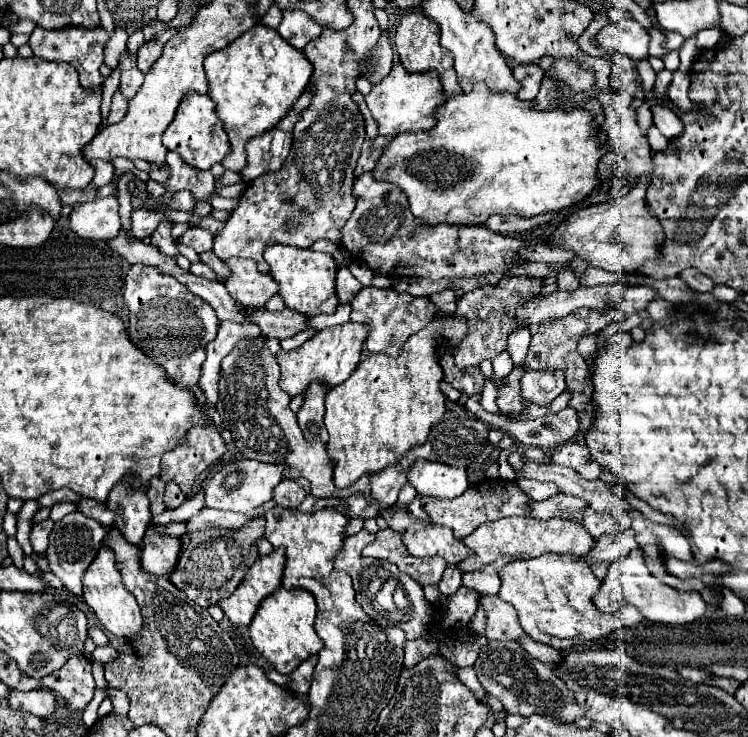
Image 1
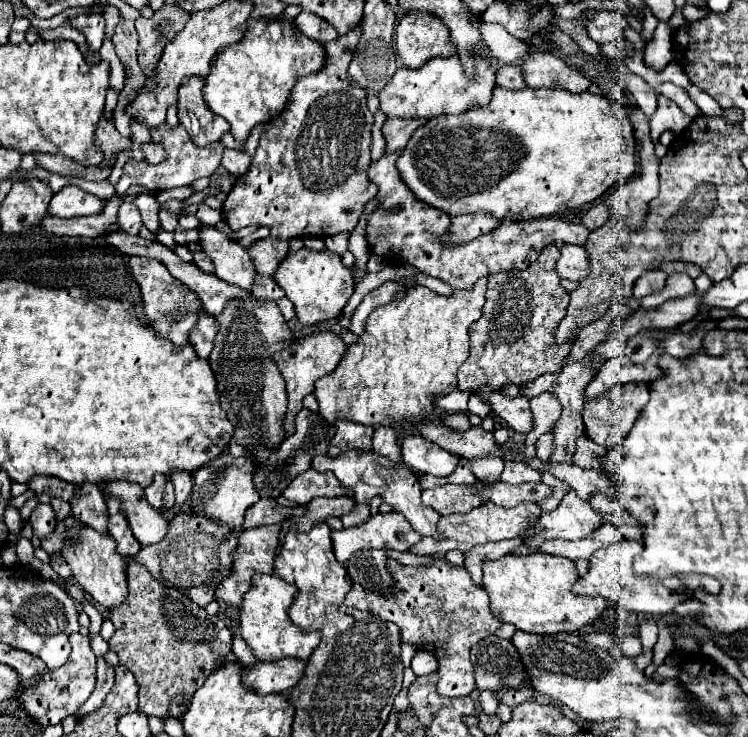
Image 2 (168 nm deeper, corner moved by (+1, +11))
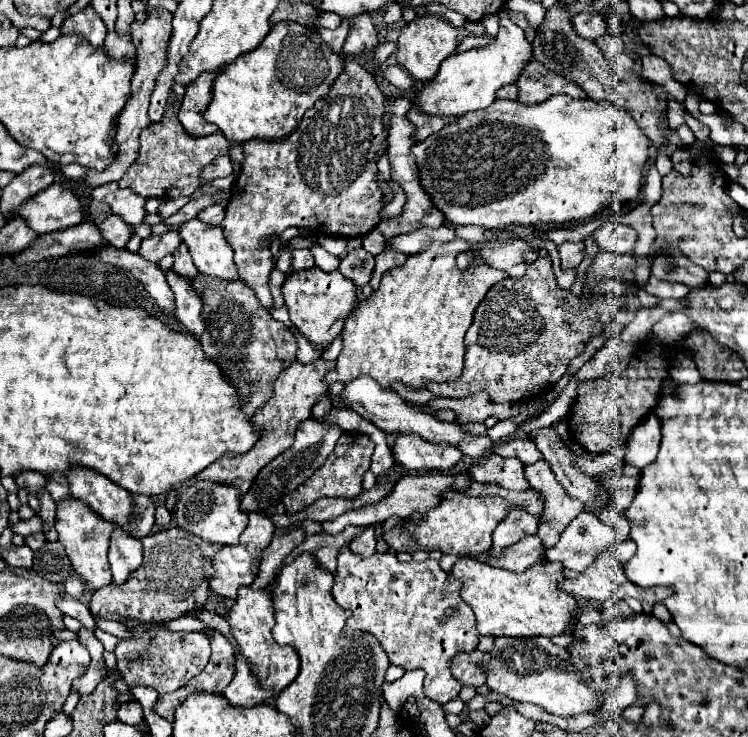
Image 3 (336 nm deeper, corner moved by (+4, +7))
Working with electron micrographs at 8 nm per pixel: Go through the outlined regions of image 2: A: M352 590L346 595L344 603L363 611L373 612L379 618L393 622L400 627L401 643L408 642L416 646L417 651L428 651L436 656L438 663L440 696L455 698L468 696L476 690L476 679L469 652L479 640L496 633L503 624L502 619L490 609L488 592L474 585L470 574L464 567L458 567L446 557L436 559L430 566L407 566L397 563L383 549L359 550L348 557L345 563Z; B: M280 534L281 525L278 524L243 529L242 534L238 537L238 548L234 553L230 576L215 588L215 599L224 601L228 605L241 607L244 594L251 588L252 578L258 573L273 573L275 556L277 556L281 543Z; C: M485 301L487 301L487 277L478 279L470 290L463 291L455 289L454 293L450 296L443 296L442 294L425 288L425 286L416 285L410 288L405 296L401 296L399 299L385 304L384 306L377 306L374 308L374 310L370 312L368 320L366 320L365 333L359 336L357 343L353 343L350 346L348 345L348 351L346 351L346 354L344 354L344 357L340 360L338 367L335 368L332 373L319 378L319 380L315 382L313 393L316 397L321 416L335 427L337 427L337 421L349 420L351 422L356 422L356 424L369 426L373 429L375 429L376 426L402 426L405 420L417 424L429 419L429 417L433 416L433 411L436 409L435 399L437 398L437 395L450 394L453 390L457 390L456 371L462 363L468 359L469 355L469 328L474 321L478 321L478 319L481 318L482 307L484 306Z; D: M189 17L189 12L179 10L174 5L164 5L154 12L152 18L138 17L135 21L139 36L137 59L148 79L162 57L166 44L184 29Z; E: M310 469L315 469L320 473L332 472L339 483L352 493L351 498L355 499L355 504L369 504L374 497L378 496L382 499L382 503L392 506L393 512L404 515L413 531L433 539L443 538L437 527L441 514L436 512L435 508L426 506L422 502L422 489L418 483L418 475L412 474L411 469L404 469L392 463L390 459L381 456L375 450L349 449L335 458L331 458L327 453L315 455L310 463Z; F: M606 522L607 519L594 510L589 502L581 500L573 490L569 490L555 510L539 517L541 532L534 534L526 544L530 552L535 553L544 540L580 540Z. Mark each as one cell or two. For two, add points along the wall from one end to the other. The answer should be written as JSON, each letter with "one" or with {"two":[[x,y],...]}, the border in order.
{"A":{"two":[[391,559],[387,565],[394,586],[387,596],[366,590],[357,583],[353,584]]},"B":"one","C":"one","D":"one","E":"one","F":"one"}

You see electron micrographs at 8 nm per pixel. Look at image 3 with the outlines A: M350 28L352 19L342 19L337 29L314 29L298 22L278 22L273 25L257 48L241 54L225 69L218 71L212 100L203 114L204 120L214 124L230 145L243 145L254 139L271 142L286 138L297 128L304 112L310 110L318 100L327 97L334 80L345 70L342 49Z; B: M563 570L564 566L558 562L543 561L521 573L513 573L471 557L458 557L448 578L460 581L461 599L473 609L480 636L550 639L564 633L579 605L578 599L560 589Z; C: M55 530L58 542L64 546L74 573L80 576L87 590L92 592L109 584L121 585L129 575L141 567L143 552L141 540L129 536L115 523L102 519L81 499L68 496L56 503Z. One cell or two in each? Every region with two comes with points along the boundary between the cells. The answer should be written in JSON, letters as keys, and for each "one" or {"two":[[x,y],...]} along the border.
{"A":{"two":[[316,29],[320,37],[336,53],[341,54]]},"B":"one","C":{"two":[[118,527],[111,533],[107,550],[107,560],[112,582]]}}

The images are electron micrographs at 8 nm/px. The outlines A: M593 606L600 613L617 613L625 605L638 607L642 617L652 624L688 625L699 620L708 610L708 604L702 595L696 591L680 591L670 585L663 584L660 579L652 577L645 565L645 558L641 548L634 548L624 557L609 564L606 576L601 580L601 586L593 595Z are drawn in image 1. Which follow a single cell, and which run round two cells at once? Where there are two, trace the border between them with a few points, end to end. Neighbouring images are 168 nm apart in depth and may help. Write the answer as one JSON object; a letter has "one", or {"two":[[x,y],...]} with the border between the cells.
{"A":"one"}

